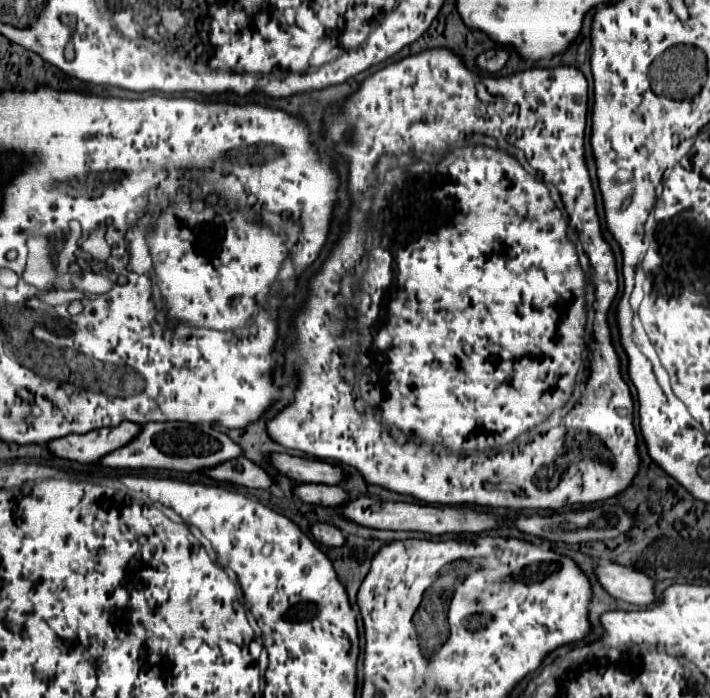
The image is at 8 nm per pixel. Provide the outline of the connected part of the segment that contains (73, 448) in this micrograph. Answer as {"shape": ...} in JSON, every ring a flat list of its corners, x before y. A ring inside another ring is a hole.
{"shape":[[122,422,120,426,108,430,92,430,92,434,84,434,76,438,70,434,68,438,58,438,56,442,48,444,50,452,60,458,76,460,76,462,98,462,102,456,126,446,140,434,140,424]]}

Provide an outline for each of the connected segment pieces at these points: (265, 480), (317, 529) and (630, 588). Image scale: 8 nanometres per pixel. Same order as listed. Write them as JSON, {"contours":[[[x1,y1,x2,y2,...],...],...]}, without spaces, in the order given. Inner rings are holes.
{"contours":[[[236,458,232,462,224,462,224,466,216,466,216,470,204,470,204,472,214,480,242,484,248,488,266,490,274,484,274,478,264,468,250,462,248,458]],[[318,522,312,526,312,536,316,538,316,542,324,544,324,546,342,546,346,542,344,534,332,526,332,524,326,524,326,522]],[[608,562,608,564,596,564,594,574,598,584,618,600,636,606,650,606,658,600,652,580,634,568]]]}

